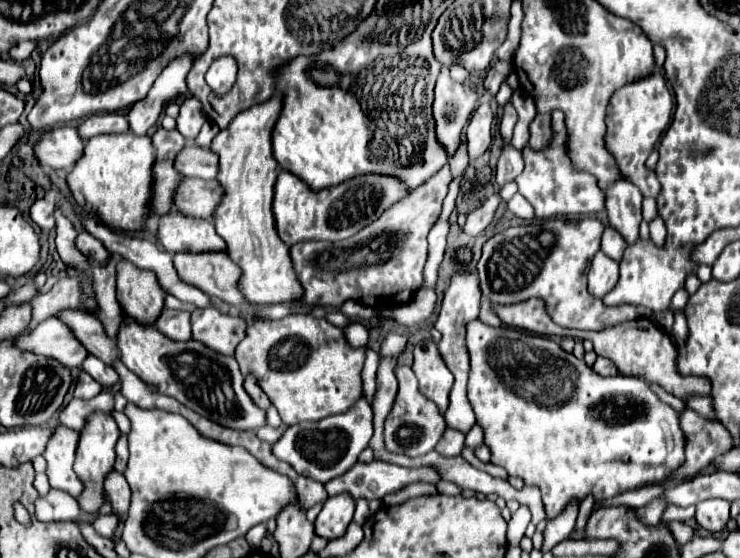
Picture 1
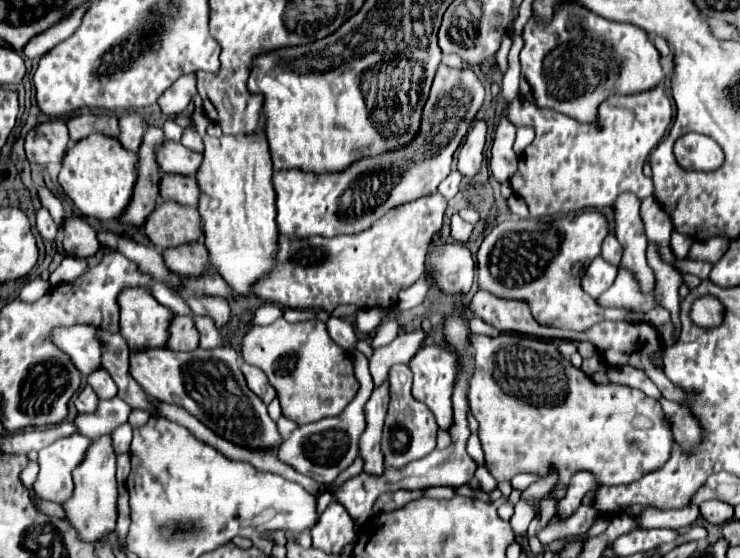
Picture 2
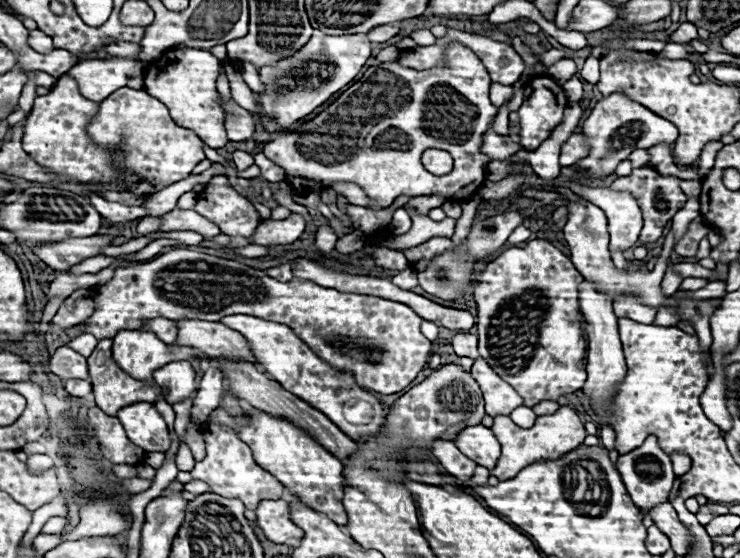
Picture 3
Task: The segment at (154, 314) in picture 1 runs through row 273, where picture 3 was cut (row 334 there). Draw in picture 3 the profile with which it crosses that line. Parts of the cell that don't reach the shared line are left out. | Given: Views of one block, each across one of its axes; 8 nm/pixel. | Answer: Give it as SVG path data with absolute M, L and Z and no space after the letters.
M122 330L114 336L114 360L116 364L132 378L154 384L152 372L164 364L186 358L192 362L194 370L200 372L200 360L194 354L194 348L172 348L154 334L144 334L144 330Z

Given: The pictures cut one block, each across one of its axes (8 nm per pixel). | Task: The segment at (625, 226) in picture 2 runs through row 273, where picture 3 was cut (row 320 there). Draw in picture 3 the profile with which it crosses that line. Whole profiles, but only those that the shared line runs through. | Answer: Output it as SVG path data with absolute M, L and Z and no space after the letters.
M618 298L618 300L614 300L614 314L618 318L630 318L640 324L652 324L656 310L640 304L634 298Z

